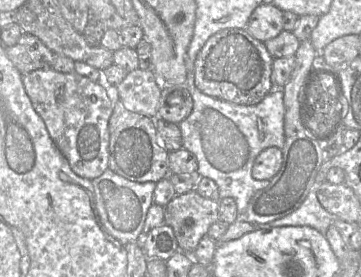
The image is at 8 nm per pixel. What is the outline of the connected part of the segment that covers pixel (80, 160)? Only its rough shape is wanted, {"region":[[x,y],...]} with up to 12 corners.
{"region":[[76,72],[22,76],[78,176],[109,167],[113,104]]}

